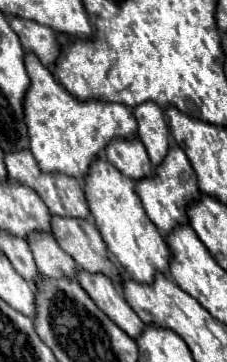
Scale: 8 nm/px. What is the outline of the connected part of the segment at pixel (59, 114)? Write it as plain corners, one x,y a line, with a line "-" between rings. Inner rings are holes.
33,54
25,56
25,66
31,78
31,86
25,96
25,122
29,130
31,152
43,172
85,178
89,174
89,166
99,158
101,150
105,150
113,138
137,138
137,120
123,104
75,100

